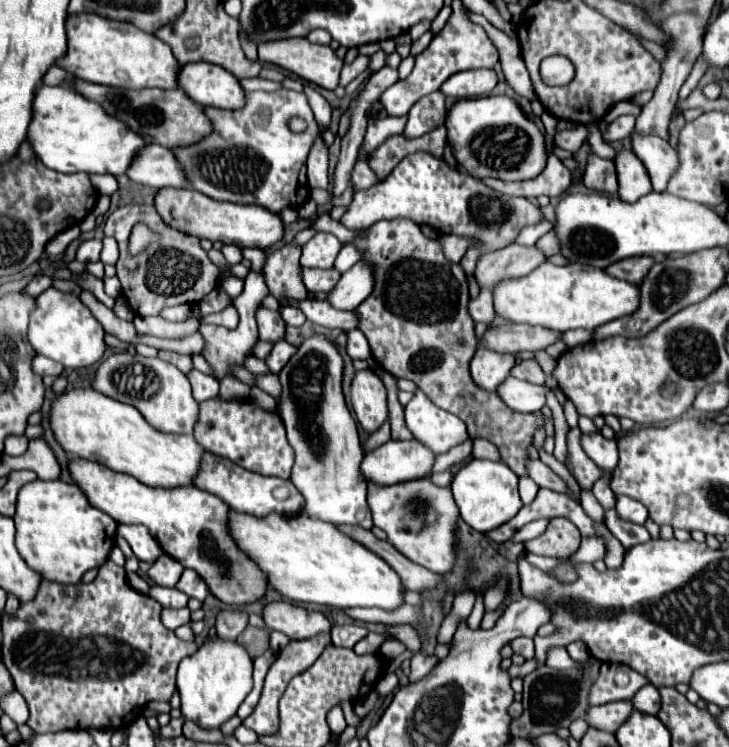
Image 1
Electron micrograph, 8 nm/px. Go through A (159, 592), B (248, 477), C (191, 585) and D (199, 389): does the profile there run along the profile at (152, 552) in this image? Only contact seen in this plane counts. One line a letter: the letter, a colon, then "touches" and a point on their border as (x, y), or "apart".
A: apart
B: apart
C: apart
D: apart

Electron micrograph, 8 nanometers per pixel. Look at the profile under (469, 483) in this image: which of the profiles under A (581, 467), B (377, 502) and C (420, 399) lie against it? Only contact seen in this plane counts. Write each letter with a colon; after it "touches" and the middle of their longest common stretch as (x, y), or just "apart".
A: apart
B: touches (454, 501)
C: apart

